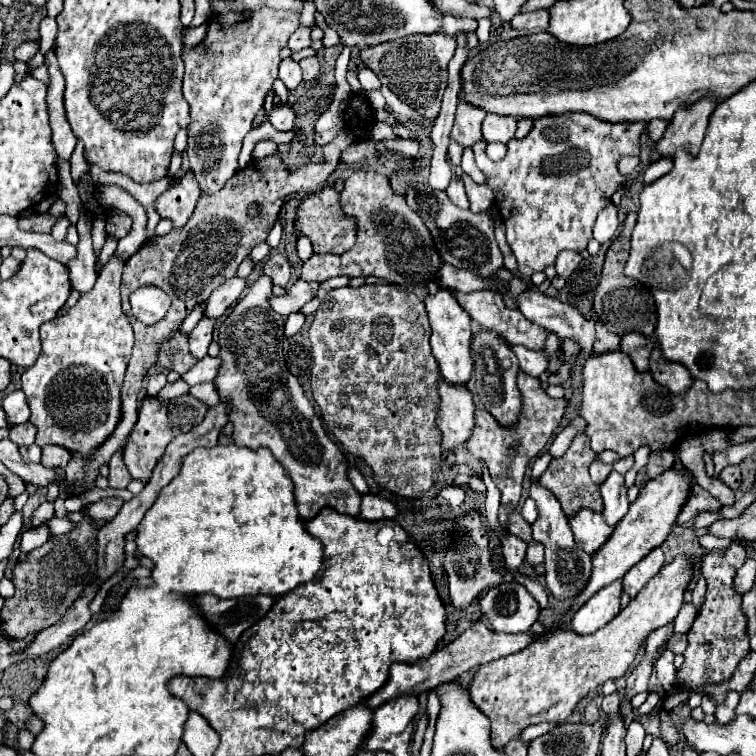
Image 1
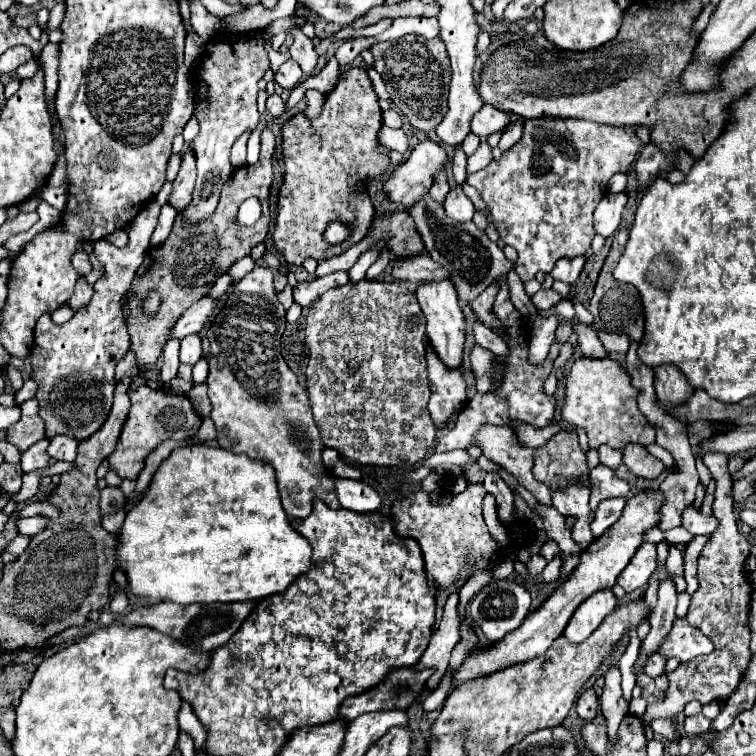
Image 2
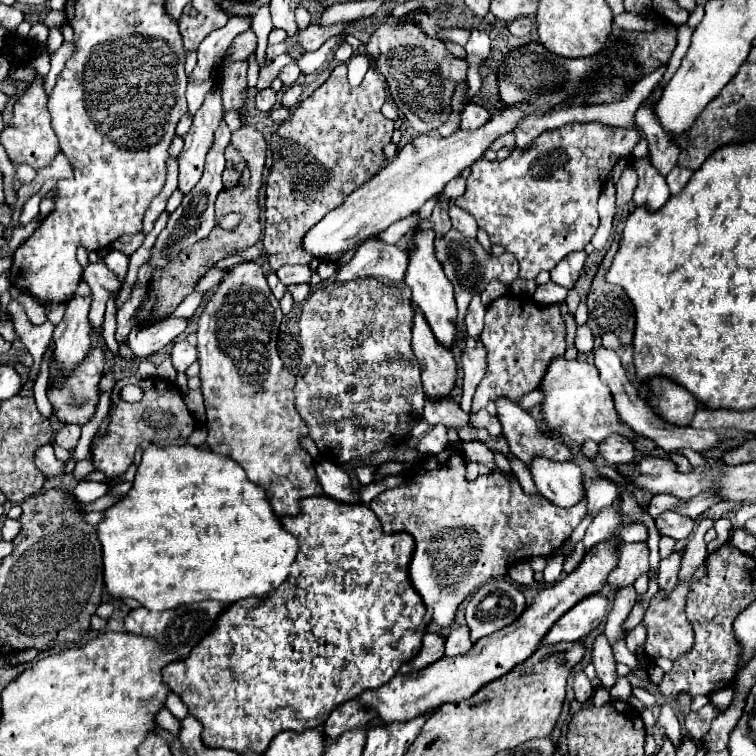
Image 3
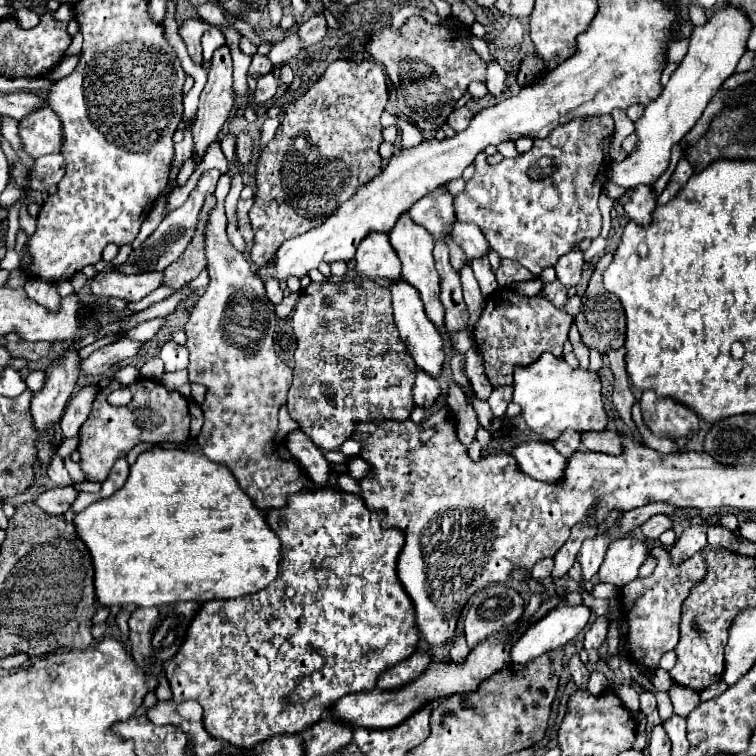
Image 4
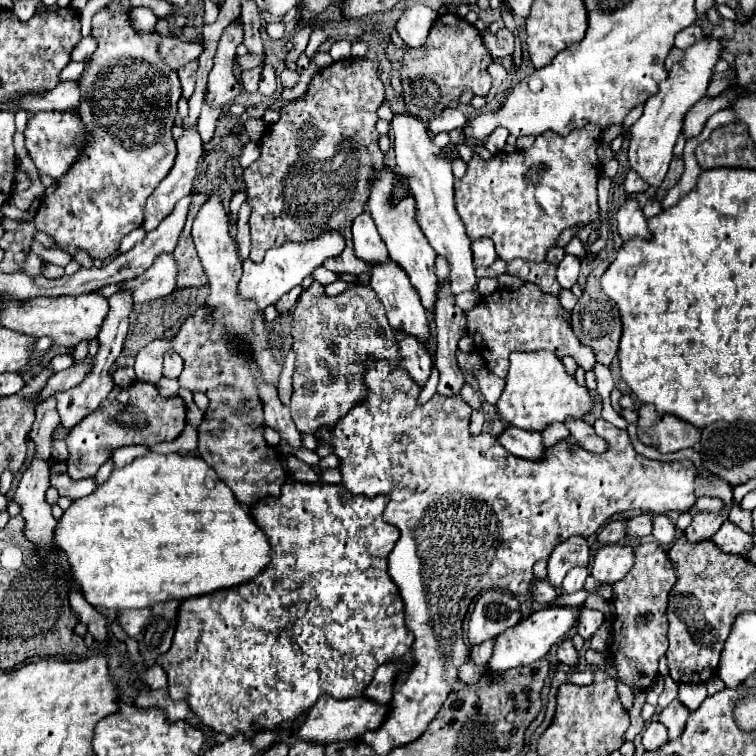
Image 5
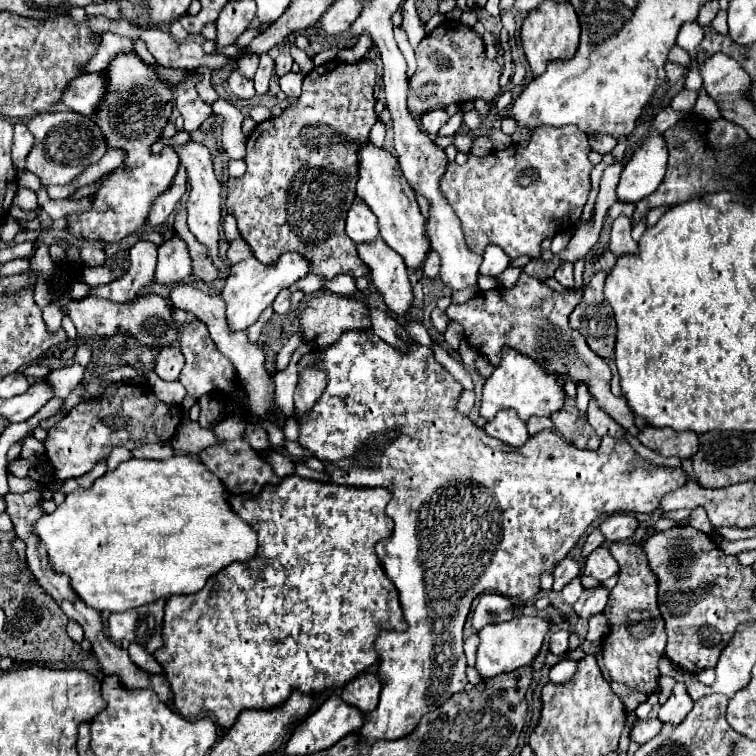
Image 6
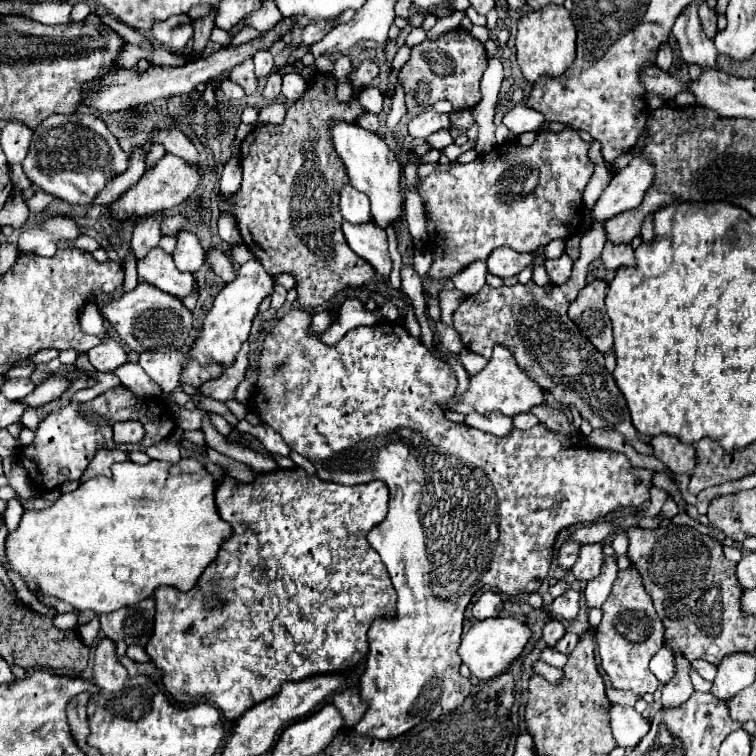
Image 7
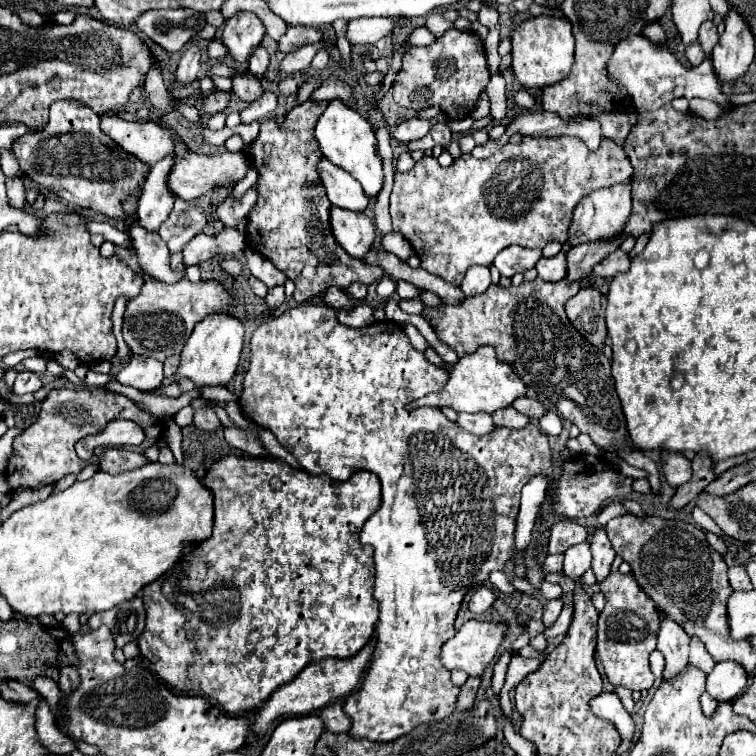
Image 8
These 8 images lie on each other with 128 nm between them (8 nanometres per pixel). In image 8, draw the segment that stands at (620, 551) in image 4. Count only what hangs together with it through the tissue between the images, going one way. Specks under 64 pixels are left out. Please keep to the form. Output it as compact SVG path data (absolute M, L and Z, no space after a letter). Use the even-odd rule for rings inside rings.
M576 544L564 552L564 574L568 578L578 578L590 568L590 544Z

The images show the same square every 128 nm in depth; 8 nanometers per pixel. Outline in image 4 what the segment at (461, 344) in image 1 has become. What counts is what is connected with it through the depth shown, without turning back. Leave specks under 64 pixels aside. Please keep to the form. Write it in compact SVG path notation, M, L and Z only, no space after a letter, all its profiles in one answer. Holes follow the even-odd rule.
M404 212L404 216L400 216L396 228L392 228L392 232L388 232L388 240L390 240L392 248L396 250L400 262L402 262L402 272L400 272L402 280L412 284L420 292L420 298L422 298L422 302L426 306L428 318L436 326L442 326L444 324L444 306L442 306L442 302L438 298L440 288L438 288L438 272L434 268L434 258L432 258L432 250L434 250L432 236L424 228L416 226L416 222L412 222L410 214Z

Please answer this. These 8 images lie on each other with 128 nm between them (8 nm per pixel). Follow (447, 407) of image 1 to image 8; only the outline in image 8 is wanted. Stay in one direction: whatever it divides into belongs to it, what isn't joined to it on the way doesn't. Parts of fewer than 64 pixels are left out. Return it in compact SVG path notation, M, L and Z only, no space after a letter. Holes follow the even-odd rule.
M330 208L330 226L334 240L354 258L364 258L372 248L376 228L364 212L348 212L346 208Z

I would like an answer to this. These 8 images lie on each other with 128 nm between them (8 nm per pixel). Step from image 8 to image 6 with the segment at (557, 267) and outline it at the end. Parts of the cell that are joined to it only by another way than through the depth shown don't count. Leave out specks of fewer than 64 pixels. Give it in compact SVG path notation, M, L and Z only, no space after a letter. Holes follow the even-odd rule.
M560 262L560 268L556 268L556 274L554 278L566 286L566 288L572 288L574 286L574 276L572 276L572 264L570 262Z

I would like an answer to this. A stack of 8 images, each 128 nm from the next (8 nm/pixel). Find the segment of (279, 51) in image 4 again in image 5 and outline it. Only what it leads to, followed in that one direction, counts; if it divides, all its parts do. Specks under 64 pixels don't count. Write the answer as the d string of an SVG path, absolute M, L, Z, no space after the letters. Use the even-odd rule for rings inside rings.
M246 54L246 56L236 58L236 60L234 60L234 66L236 66L238 70L250 70L250 68L262 64L262 62L264 62L264 56L258 60L258 58L252 58L252 54Z

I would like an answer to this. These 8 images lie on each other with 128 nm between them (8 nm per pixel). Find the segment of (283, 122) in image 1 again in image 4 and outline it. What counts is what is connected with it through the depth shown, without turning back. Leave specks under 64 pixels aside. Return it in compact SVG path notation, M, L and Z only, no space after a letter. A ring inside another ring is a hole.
M268 72L268 74L258 76L256 78L256 92L254 92L256 102L260 102L260 104L268 102L276 94L276 88L278 88L278 82L274 78L274 72Z

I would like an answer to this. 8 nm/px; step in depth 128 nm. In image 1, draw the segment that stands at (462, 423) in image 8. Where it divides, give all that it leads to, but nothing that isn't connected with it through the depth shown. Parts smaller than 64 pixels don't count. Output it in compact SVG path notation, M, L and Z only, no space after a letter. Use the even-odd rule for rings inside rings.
M580 508L572 516L568 516L568 524L572 528L576 546L586 554L594 554L614 530L604 522L604 518L598 512L592 512L588 508Z

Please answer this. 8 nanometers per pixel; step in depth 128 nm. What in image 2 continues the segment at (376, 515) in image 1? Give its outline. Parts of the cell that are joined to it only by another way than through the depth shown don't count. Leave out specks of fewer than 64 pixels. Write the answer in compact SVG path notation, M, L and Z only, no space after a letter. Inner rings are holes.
M334 478L336 484L336 496L342 508L354 510L354 512L376 512L380 508L380 496L378 492L364 484L362 480L352 478Z

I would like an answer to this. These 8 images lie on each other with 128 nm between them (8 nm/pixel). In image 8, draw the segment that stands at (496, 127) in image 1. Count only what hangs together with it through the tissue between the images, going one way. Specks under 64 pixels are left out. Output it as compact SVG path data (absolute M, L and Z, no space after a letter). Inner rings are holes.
M440 113L438 118L432 118L432 120L410 118L410 120L406 120L406 122L398 124L398 126L394 126L394 128L388 126L388 130L390 130L390 136L392 136L392 138L396 138L396 140L400 140L400 142L412 142L412 140L418 140L418 138L424 138L424 136L430 132L430 128L432 128L438 120L440 120L440 122L446 122L446 116ZM466 116L462 120L450 120L447 119L447 124L451 128L453 133L466 133L470 132L470 128L472 128L472 118L470 116Z

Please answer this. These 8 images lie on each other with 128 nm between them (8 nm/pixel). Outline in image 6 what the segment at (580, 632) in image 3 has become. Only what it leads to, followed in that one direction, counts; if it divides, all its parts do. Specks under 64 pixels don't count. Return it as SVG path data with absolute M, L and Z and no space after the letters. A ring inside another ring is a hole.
M516 616L508 622L500 622L500 624L488 624L484 626L478 636L480 636L480 644L476 650L476 670L482 678L492 678L498 676L502 672L512 672L520 666L526 666L532 662L532 658L540 652L544 634L548 632L550 622L546 618L538 618L538 616Z

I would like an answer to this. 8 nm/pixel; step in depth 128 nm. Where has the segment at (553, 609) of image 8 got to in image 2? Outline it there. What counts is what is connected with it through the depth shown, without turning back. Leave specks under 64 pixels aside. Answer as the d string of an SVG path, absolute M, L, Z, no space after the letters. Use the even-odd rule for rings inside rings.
M588 688L588 690L584 690L580 694L580 698L576 702L576 712L584 720L596 718L596 714L598 714L598 696L596 696L596 692L592 688Z

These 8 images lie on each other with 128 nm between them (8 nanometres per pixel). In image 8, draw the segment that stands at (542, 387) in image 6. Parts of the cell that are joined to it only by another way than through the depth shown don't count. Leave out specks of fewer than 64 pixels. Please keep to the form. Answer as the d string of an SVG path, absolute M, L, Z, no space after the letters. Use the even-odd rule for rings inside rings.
M480 346L476 352L466 354L458 358L458 362L452 364L448 370L448 382L442 390L434 394L426 394L424 398L418 398L408 404L408 408L420 408L420 406L450 406L456 412L494 412L500 408L508 408L516 398L524 396L524 382L518 378L518 374L510 368L510 364L498 362L496 354L490 346Z

